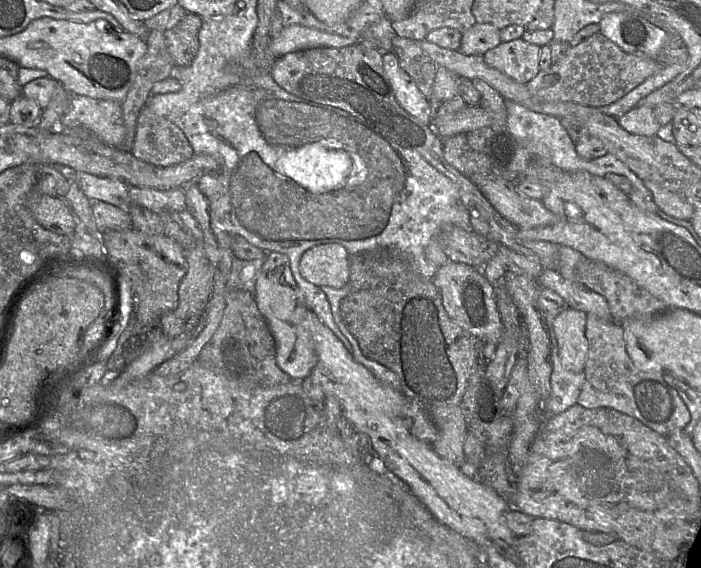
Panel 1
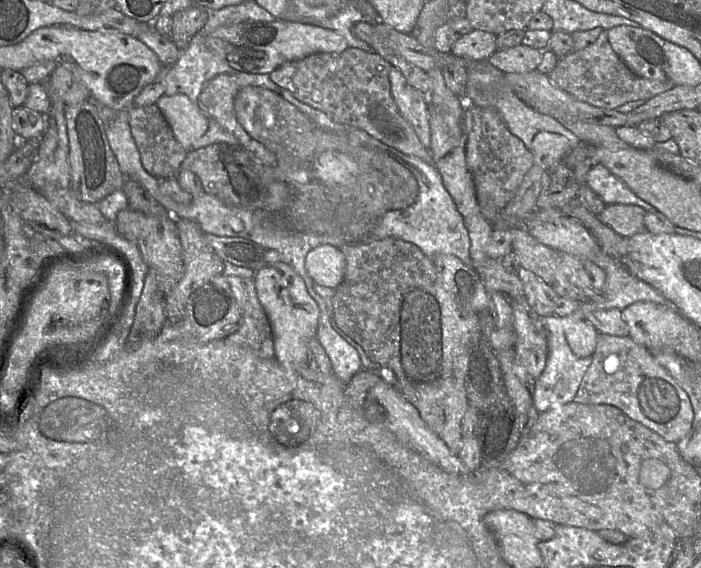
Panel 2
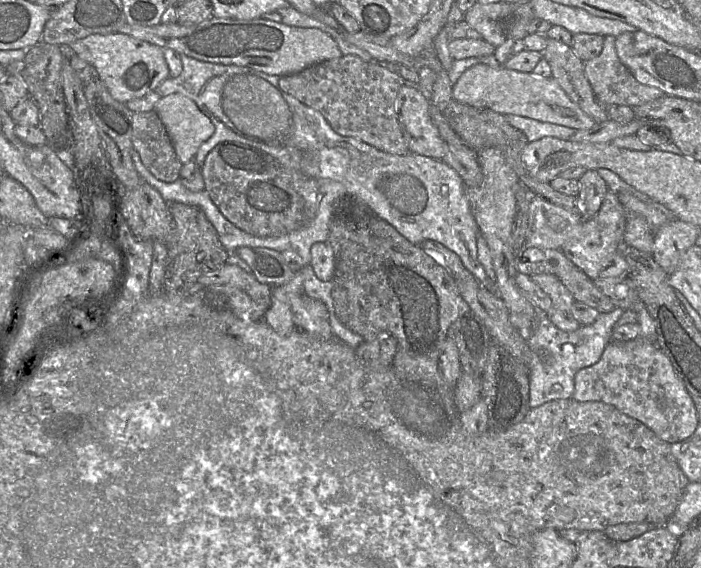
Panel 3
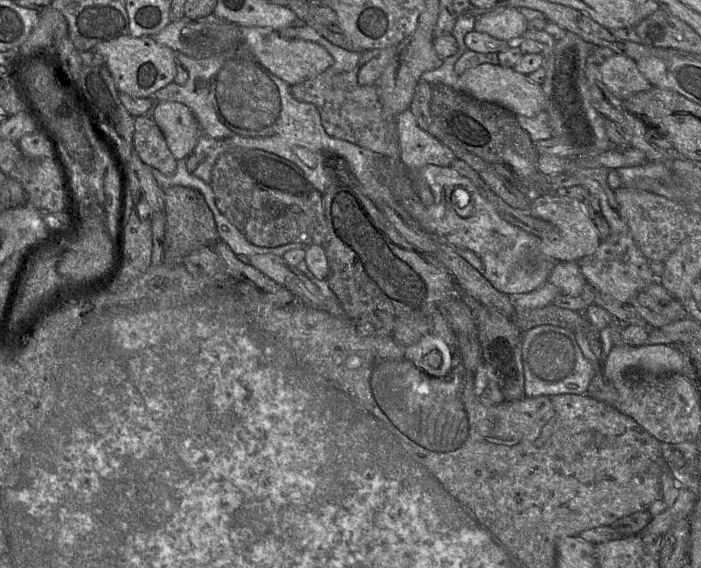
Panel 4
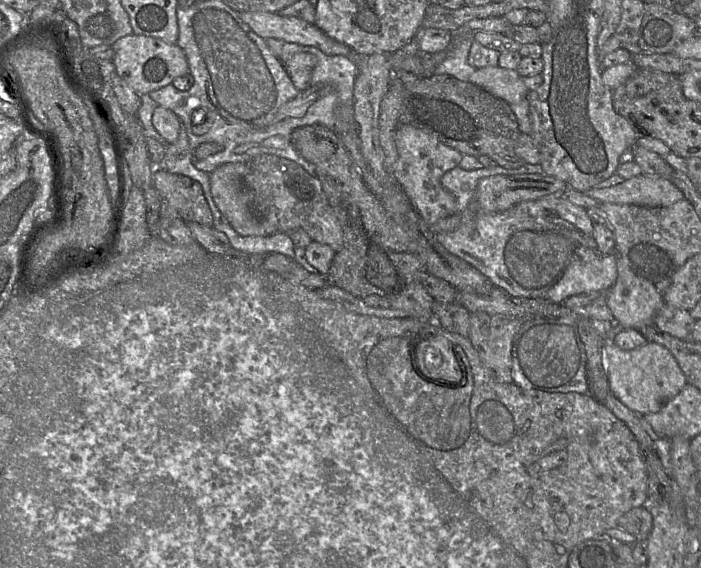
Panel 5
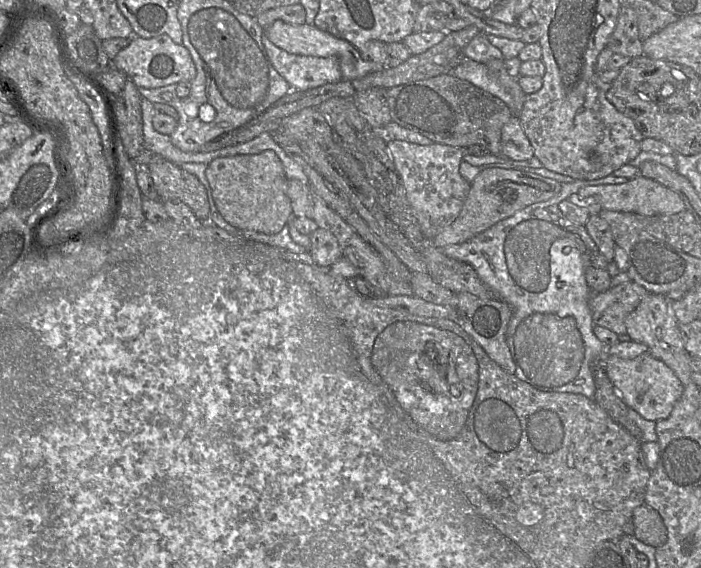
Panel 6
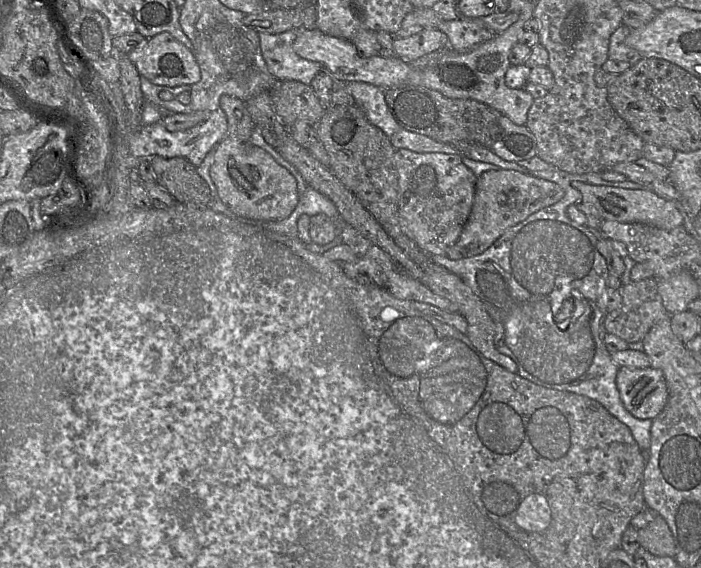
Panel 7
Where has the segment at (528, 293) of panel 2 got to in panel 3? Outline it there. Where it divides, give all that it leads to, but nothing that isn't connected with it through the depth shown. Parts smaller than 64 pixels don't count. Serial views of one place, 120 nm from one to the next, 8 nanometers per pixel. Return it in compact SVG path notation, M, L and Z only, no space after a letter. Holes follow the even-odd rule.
M538 274L530 278L551 299L552 304L545 312L545 319L563 331L578 330L581 324L571 313L572 305L576 301L559 278L553 274Z

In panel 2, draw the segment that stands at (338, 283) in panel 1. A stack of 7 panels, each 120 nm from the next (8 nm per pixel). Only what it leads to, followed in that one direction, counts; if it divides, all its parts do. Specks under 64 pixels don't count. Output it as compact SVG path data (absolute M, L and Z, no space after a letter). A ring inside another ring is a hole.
M321 245L308 253L305 268L313 283L336 289L344 279L346 260L341 249Z

